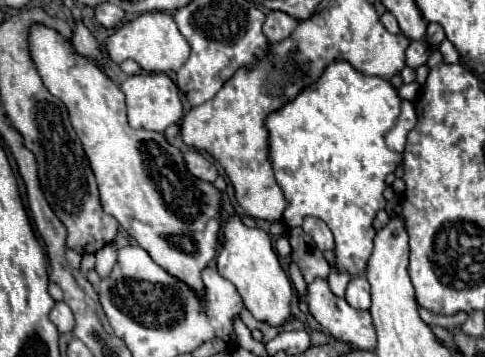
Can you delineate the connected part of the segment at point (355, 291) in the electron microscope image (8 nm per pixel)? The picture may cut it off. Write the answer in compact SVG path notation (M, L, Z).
M353 277L347 285L345 299L351 307L355 309L369 309L371 299L369 299L369 283L365 277Z

